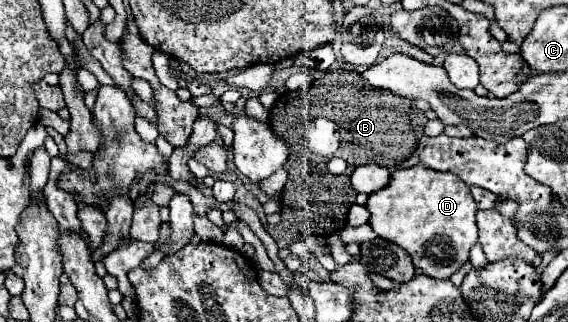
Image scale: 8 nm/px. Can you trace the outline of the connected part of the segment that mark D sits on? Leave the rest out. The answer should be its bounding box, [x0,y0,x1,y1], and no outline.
[365,164,477,280]

